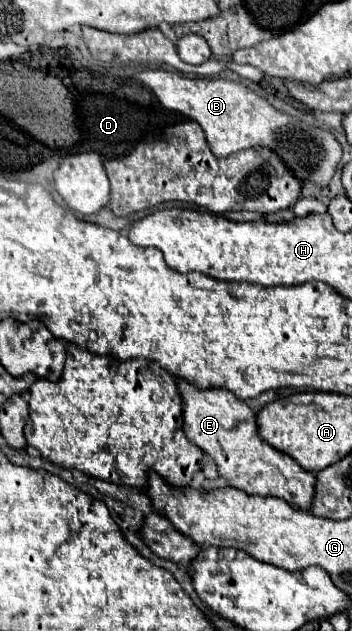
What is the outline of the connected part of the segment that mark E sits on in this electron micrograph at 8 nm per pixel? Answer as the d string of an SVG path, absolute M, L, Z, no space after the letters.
M175 379L183 401L183 433L185 437L201 447L201 451L217 463L219 477L223 477L231 487L243 489L249 495L259 497L279 497L303 511L313 507L315 497L315 475L299 467L289 455L279 453L269 447L257 435L255 413L227 389L209 387L197 389L187 379Z

